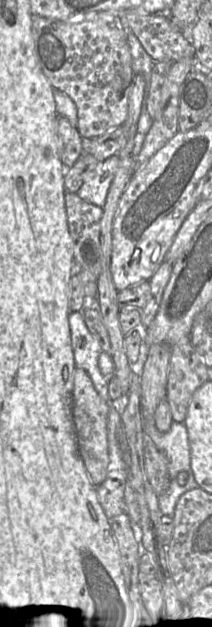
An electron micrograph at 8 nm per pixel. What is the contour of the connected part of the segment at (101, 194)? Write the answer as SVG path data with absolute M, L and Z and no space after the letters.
M119 154L98 162L96 167L87 175L77 195L82 200L103 208L120 162Z

